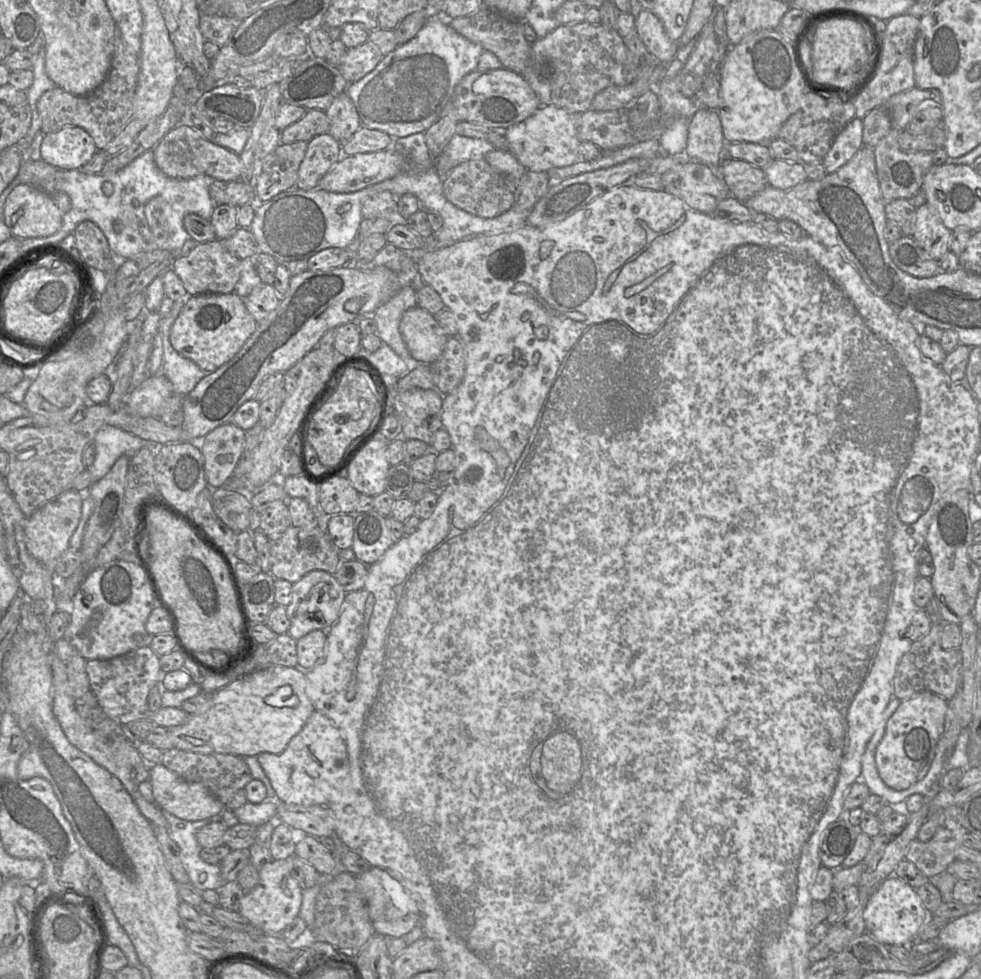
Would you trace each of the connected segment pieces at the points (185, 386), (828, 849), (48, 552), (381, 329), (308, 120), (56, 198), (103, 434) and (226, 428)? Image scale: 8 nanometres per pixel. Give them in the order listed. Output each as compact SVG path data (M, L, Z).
M180 299L173 303L171 312L167 316L161 316L158 331L163 344L161 374L171 382L173 393L180 395L191 392L207 374L193 361L175 351L169 341L171 326L185 303L186 299Z
M844 809L843 814L838 820L828 825L828 827L825 829L825 831L822 834L822 841L820 841L820 860L823 866L826 866L832 870L837 870L842 866L842 863L844 859L848 856L848 854L853 849L853 846L855 844L856 838L858 834L861 832L859 827L856 827L852 825L844 815Z
M70 489L46 503L24 520L26 547L29 553L42 563L51 573L55 573L55 566L59 557L69 547L69 541L81 517L82 493Z
M407 286L400 289L388 301L381 304L373 313L373 318L377 326L377 335L381 338L383 343L390 346L403 360L405 360L407 363L410 364L410 369L412 365L423 364L423 363L414 363L414 361L412 360L411 355L405 345L405 342L400 332L400 322L403 315L408 310L416 306L418 306L416 290Z
M311 109L300 120L282 130L280 133L280 143L309 142L313 137L328 132L329 120L326 112Z
M24 159L16 178L20 184L29 184L49 194L63 215L71 208L69 196L61 191L63 172L64 169L57 168L42 159Z
M104 426L94 436L95 458L87 467L92 476L92 483L100 480L122 456L137 452L147 442L115 426Z
M232 422L222 424L209 433L201 441L180 441L180 442L199 442L199 448L201 450L204 459L204 473L207 479L207 483L212 488L219 488L223 486L228 479L231 478L234 469L242 455L242 450L245 442L245 431Z

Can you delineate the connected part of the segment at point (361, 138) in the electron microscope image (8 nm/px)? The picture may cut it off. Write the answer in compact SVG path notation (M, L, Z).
M361 126L350 139L341 143L343 155L371 153L391 148L395 139L385 132Z

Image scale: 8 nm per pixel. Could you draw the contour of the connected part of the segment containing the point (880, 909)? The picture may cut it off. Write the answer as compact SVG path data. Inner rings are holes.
M896 875L889 876L882 881L874 890L869 898L869 901L864 910L864 921L866 932L874 939L885 945L909 946L915 941L915 937L926 924L929 919L928 911L924 908L916 889L908 883L897 877Z

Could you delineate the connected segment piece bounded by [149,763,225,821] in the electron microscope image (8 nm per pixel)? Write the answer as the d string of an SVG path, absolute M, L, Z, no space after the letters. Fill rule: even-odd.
M162 763L150 765L149 780L155 803L180 819L216 819L225 809L202 783L188 782Z

